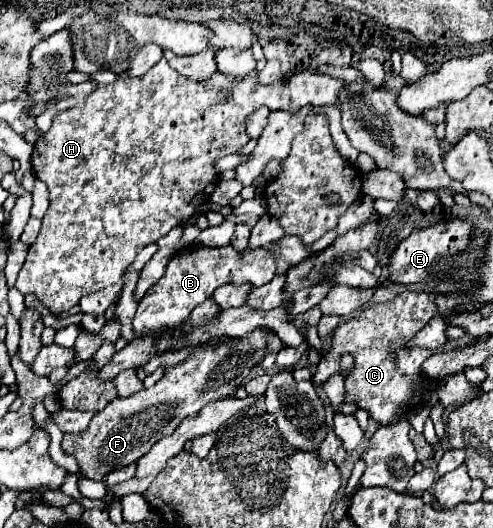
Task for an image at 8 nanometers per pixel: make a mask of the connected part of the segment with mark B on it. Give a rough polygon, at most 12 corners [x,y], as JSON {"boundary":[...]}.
{"boundary":[[186,246],[138,304],[142,336],[178,326],[218,286],[276,276],[266,248]]}

